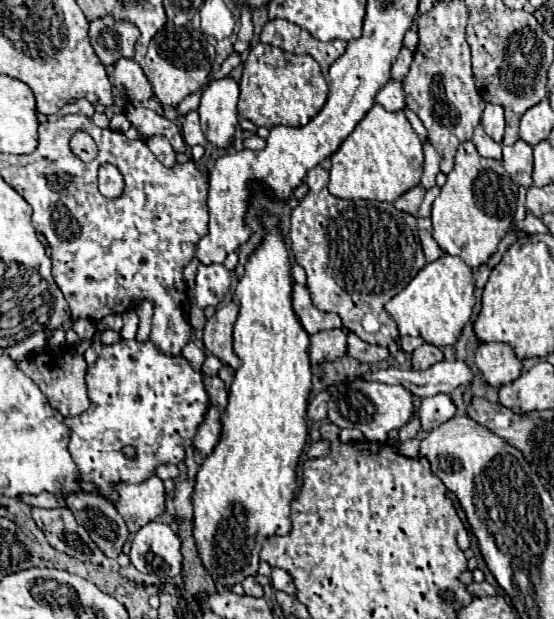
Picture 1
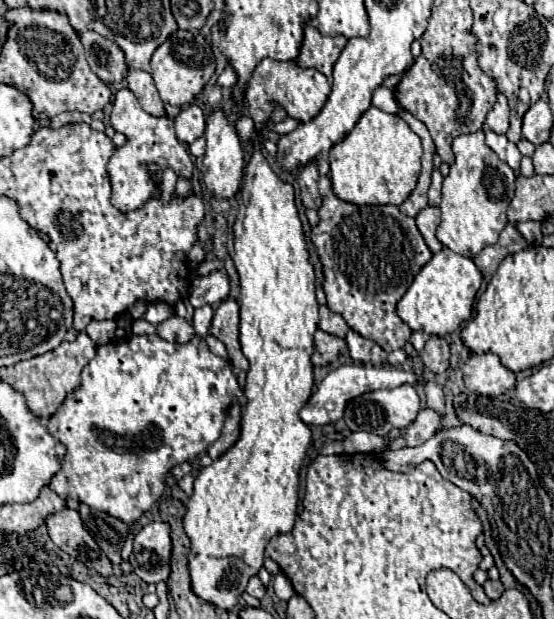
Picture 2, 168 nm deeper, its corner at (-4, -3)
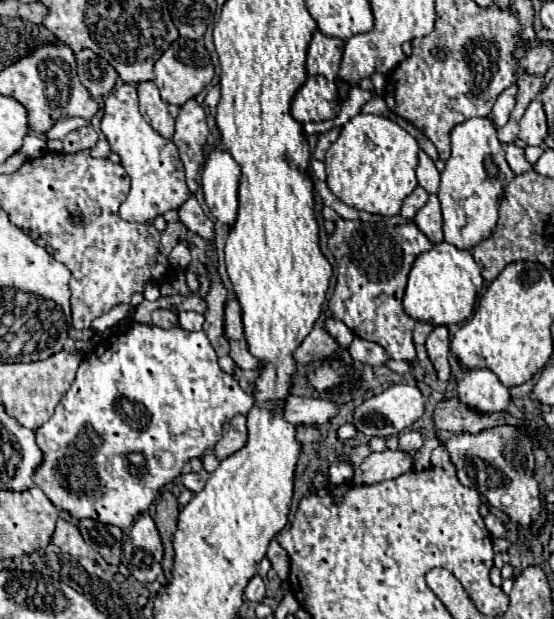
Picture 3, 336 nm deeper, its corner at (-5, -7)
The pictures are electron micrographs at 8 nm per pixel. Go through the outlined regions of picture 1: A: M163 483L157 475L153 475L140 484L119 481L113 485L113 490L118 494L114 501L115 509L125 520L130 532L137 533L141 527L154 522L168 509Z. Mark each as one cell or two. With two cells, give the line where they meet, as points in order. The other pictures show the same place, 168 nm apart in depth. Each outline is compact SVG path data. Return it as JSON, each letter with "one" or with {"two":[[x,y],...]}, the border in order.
{"A":"one"}

